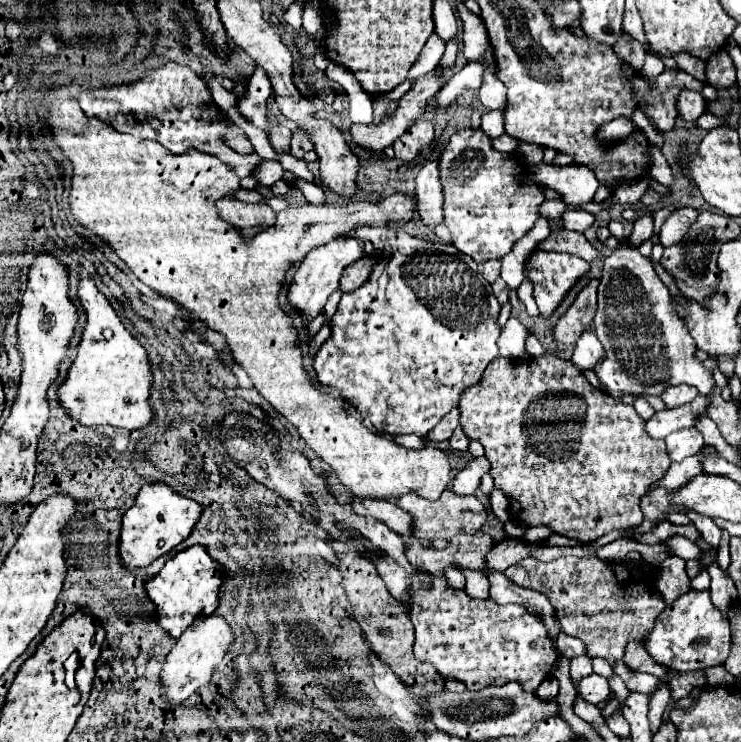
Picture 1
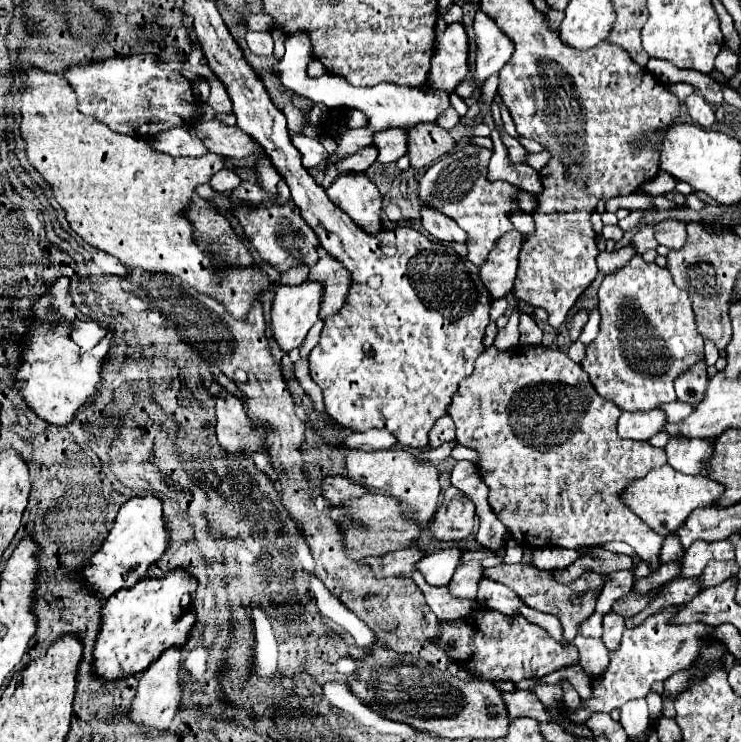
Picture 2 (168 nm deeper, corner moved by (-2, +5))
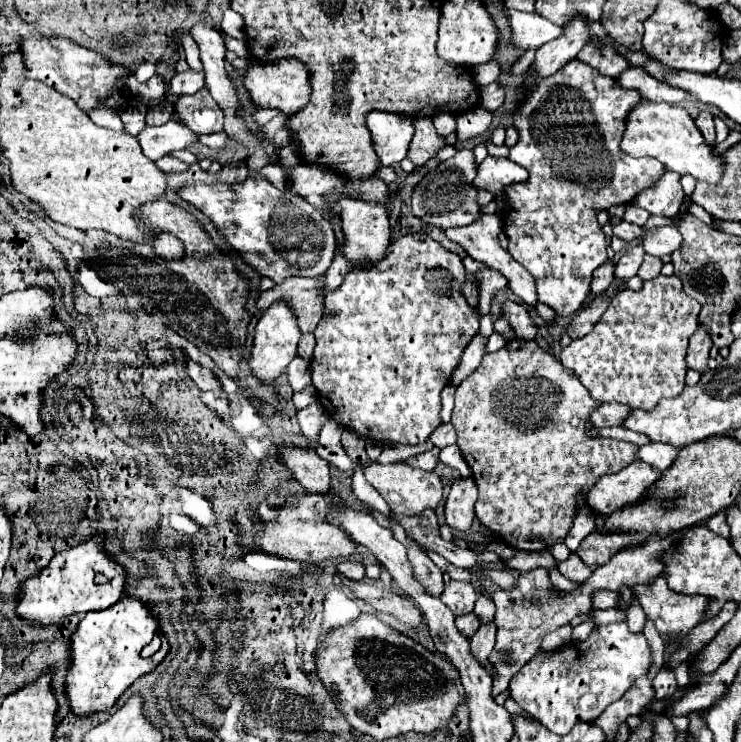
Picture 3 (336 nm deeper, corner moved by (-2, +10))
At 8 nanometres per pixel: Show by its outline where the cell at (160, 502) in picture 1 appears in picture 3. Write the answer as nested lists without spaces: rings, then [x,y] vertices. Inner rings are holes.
[[[101,534],[89,542],[83,542],[81,546],[59,552],[37,576],[23,580],[17,594],[15,616],[49,626],[71,614],[97,612],[113,606],[123,594],[123,568],[117,562],[111,562],[111,558],[107,558],[99,546],[103,546]]]

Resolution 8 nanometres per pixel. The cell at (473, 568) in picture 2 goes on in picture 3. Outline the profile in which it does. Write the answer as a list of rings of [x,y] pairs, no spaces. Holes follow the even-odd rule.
[[[455,580],[445,584],[443,596],[441,596],[441,602],[455,616],[463,616],[463,614],[473,612],[475,600],[477,600],[477,592],[475,592],[473,584],[471,582],[455,582]]]

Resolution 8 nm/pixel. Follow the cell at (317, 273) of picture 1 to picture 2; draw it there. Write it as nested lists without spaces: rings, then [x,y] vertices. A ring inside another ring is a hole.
[[[303,281],[299,285],[279,285],[275,301],[271,307],[271,331],[283,351],[299,347],[307,331],[319,321],[319,309],[323,301],[323,283],[321,281]]]

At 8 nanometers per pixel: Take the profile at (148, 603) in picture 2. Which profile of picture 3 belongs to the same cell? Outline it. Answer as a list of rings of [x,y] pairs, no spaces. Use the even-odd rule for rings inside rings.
[[[121,598],[115,606],[99,612],[85,614],[85,618],[79,622],[77,632],[71,636],[71,654],[69,654],[69,670],[65,676],[65,694],[71,706],[71,714],[75,716],[93,716],[105,710],[111,710],[115,702],[121,698],[121,694],[143,674],[151,672],[167,654],[169,654],[169,642],[165,636],[161,638],[159,654],[151,658],[141,658],[141,650],[153,640],[153,634],[159,630],[157,620],[135,602],[135,598]]]

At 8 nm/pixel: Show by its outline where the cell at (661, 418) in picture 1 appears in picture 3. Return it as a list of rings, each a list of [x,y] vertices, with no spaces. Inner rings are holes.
[[[603,402],[601,406],[597,406],[591,416],[589,416],[589,422],[597,428],[603,428],[603,426],[621,426],[623,424],[623,418],[627,418],[629,414],[629,408],[619,404],[619,402]]]

